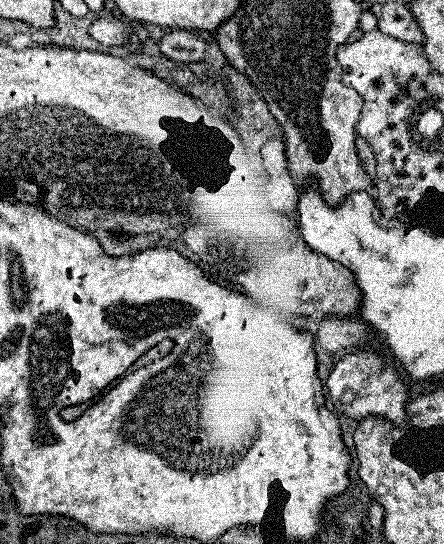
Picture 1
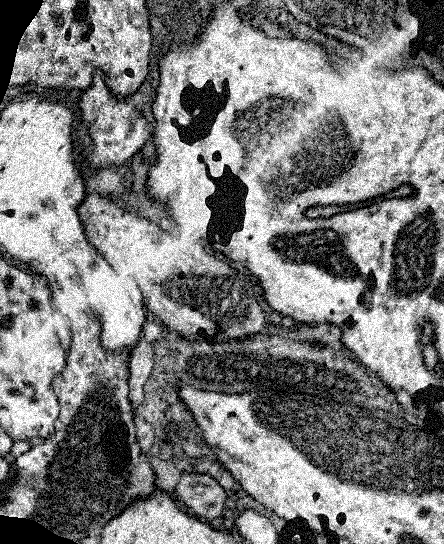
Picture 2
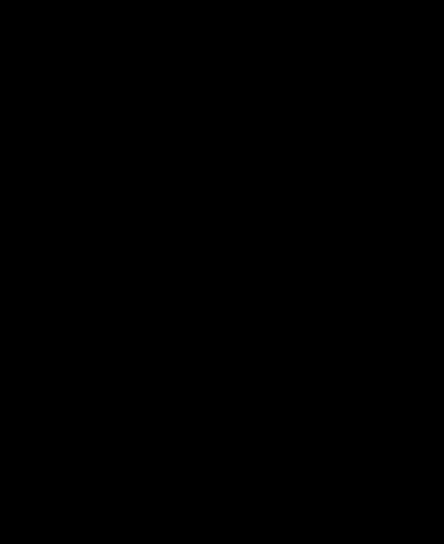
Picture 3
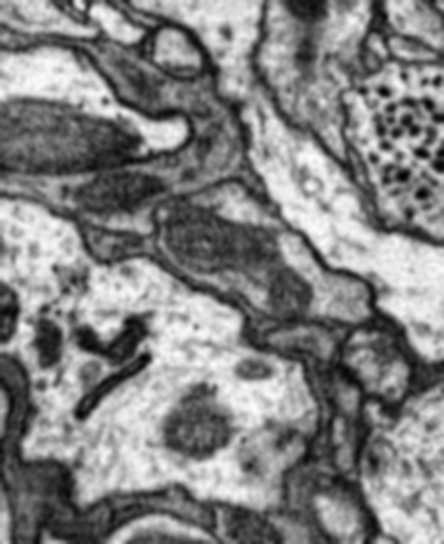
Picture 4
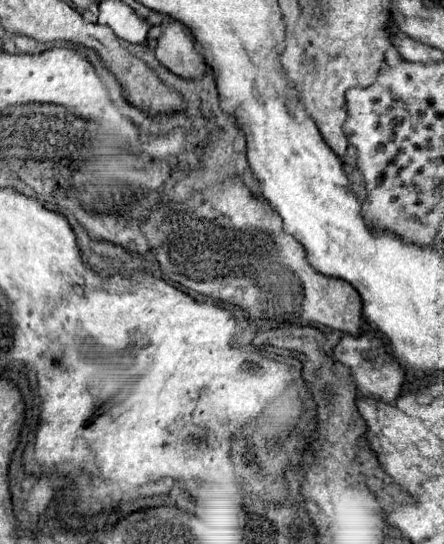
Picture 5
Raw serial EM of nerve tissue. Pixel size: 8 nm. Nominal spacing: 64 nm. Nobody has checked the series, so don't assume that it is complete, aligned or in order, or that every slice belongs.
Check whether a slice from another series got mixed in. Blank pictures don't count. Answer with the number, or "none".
none

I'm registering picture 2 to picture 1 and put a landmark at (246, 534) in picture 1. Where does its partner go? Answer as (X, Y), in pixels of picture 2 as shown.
(279, 17)

